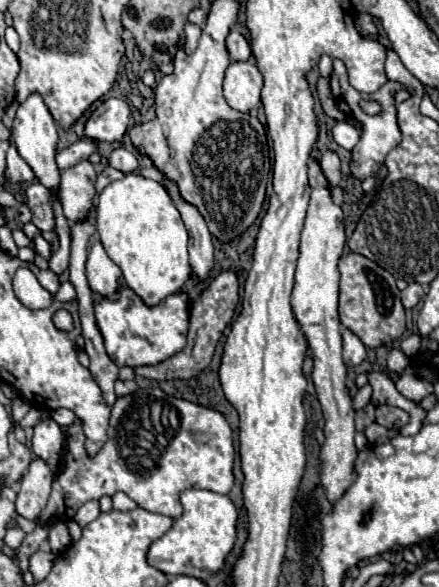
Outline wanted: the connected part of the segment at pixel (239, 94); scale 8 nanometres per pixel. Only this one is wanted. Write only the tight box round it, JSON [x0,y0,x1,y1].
[224,61,262,113]

